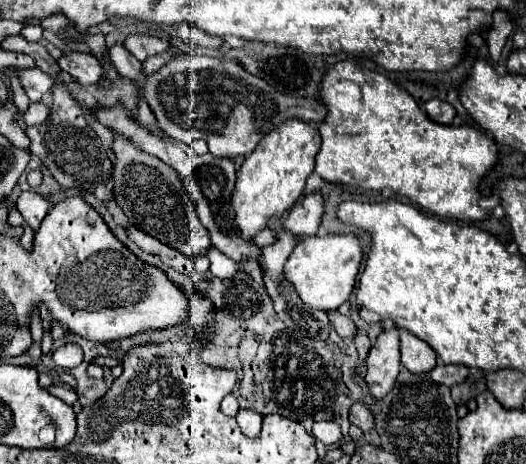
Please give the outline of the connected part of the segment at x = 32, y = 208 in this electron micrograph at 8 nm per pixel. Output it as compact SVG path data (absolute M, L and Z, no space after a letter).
M22 191L16 205L18 205L18 211L24 217L26 225L30 225L34 231L40 227L42 219L46 217L46 213L52 207L50 201L36 191Z

